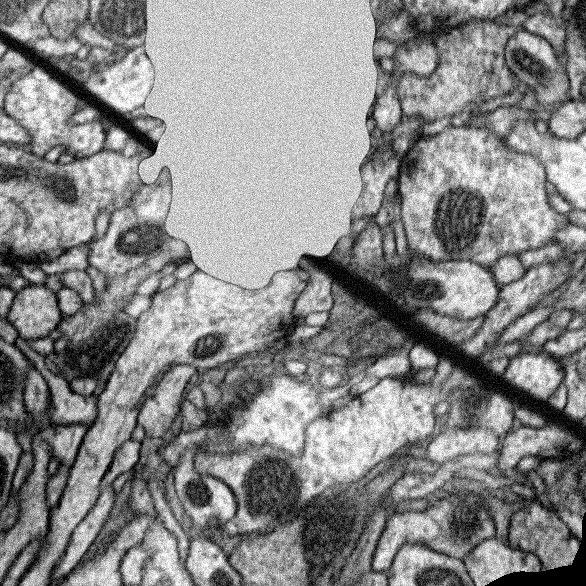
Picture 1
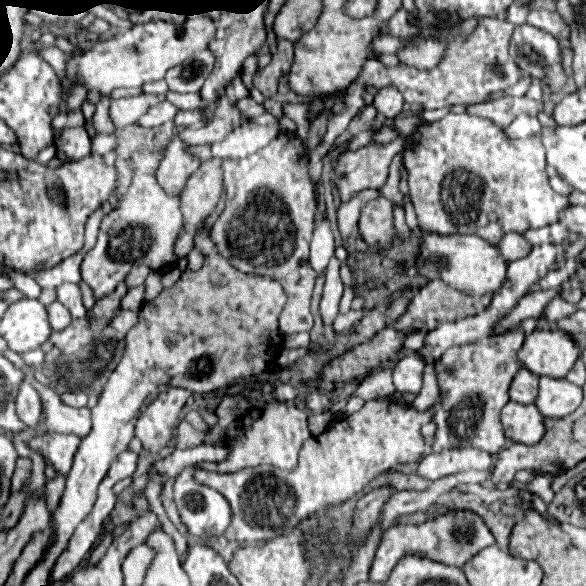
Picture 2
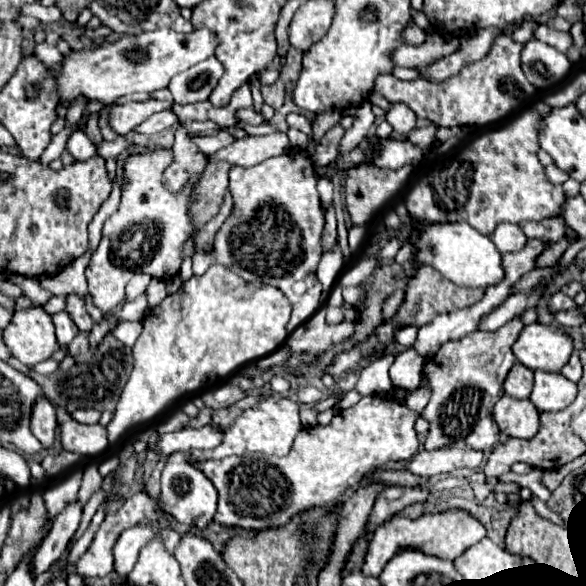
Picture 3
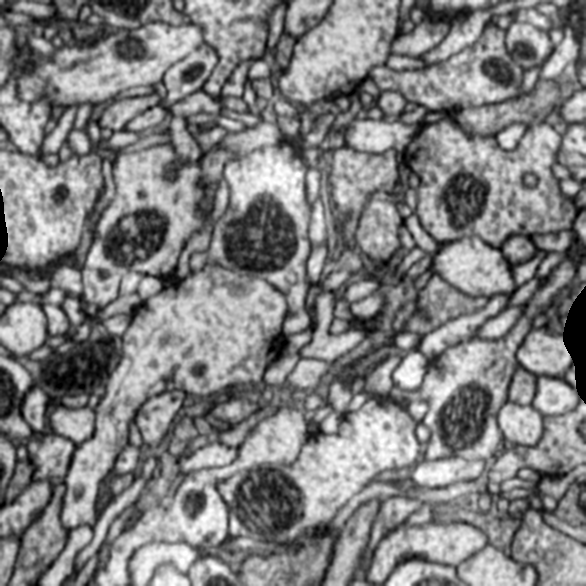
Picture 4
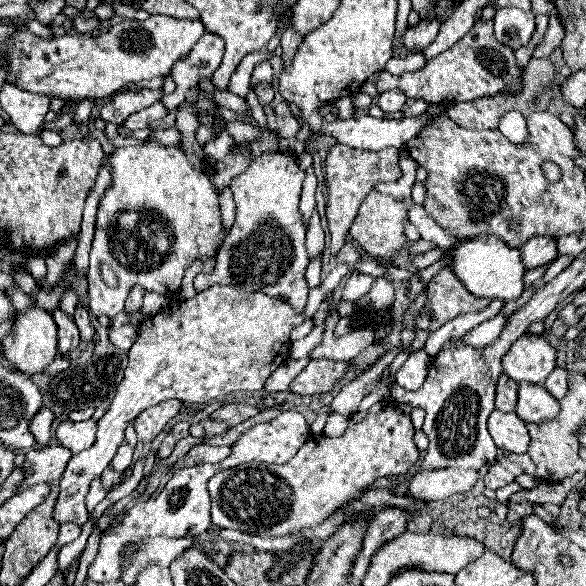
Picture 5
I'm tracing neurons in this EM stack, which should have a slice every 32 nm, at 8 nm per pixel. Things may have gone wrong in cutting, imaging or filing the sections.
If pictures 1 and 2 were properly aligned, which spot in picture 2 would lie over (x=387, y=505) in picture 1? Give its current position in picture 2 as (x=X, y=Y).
(x=383, y=519)

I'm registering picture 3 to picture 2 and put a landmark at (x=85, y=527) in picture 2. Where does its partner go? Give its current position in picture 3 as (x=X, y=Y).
(x=72, y=510)

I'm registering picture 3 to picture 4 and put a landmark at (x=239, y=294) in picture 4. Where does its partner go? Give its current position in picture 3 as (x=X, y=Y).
(x=244, y=301)

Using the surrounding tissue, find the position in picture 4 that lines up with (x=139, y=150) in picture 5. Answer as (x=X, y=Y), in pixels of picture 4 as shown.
(x=135, y=154)

